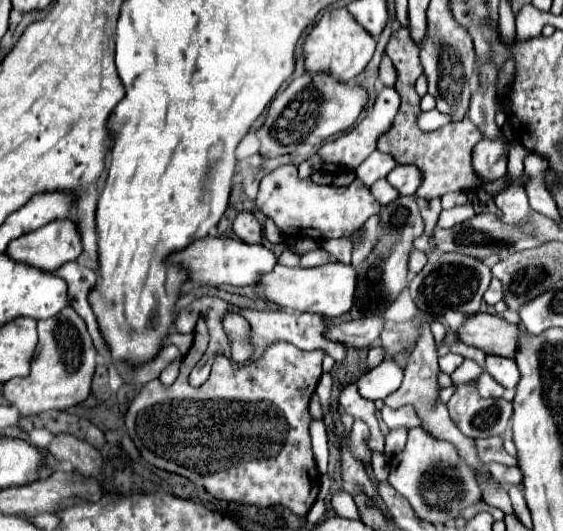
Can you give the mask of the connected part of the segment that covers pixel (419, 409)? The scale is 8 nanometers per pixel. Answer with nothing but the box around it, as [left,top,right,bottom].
[384,325,512,513]

